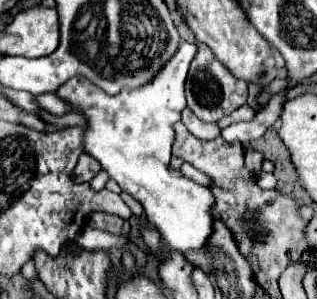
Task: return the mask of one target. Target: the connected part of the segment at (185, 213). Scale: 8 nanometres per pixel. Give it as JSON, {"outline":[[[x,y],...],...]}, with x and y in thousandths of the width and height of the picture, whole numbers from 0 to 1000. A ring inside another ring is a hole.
{"outline":[[[574,140],[562,174],[479,274],[429,301],[391,294],[366,321],[322,308],[259,254],[227,261],[183,294],[183,321],[215,334],[227,355],[246,355],[278,395],[265,502],[322,548],[322,569],[334,569],[391,642],[454,689],[467,742],[486,749],[511,803],[562,843],[644,829],[650,803],[669,789],[669,749],[681,736],[669,716],[681,669],[662,629],[618,615],[574,575],[536,562],[536,488],[549,468],[543,415],[574,395],[574,368],[587,361],[580,274],[618,174],[618,147]]]}

